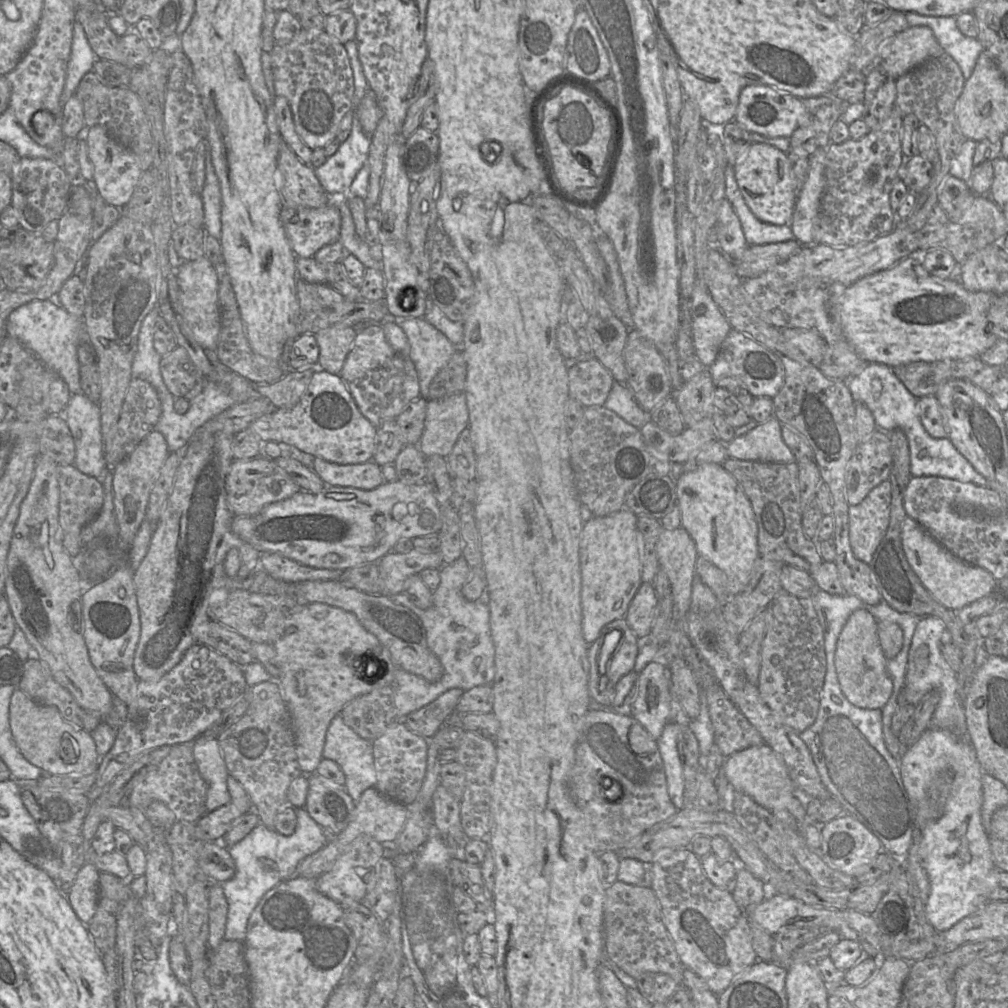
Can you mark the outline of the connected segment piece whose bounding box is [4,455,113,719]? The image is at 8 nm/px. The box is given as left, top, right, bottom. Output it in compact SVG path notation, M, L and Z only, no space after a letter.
M39 455L32 482L20 506L20 514L13 530L10 549L6 560L6 580L4 594L8 600L16 625L24 632L29 644L36 650L38 658L46 664L54 679L66 688L84 709L103 719L113 711L113 695L99 677L91 663L88 648L78 621L73 622L70 612L74 601L79 601L83 593L95 581L85 581L78 570L75 559L63 548L59 534L59 485L58 464Z

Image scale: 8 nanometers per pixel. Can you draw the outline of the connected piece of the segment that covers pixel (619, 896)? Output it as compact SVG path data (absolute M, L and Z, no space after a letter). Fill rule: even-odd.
M621 881L607 886L604 903L604 945L609 959L632 978L639 978L643 973L667 974L678 987L682 987L685 968L666 930L660 904L651 888Z

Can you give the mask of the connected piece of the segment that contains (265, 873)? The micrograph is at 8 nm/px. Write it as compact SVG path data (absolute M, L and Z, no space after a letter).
M295 808L297 825L293 834L284 836L259 822L242 840L228 848L236 866L233 878L222 883L228 903L224 939L244 941L248 920L255 907L270 889L293 877L298 864L326 845L322 827L303 808Z

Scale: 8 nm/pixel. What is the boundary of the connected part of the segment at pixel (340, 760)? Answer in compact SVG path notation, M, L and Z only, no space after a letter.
M341 713L331 721L323 748L323 758L336 762L345 775L345 790L357 802L361 794L368 788L376 786L377 775L374 768L373 741L359 736L344 721Z

